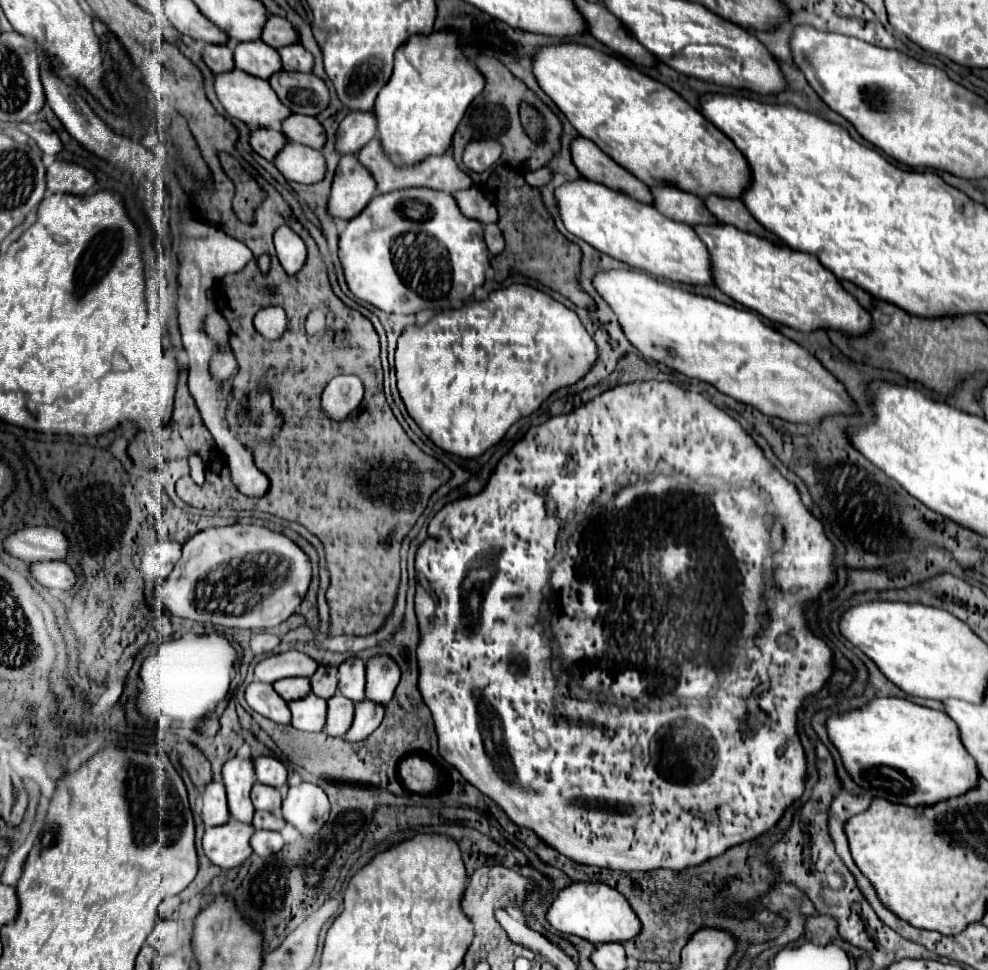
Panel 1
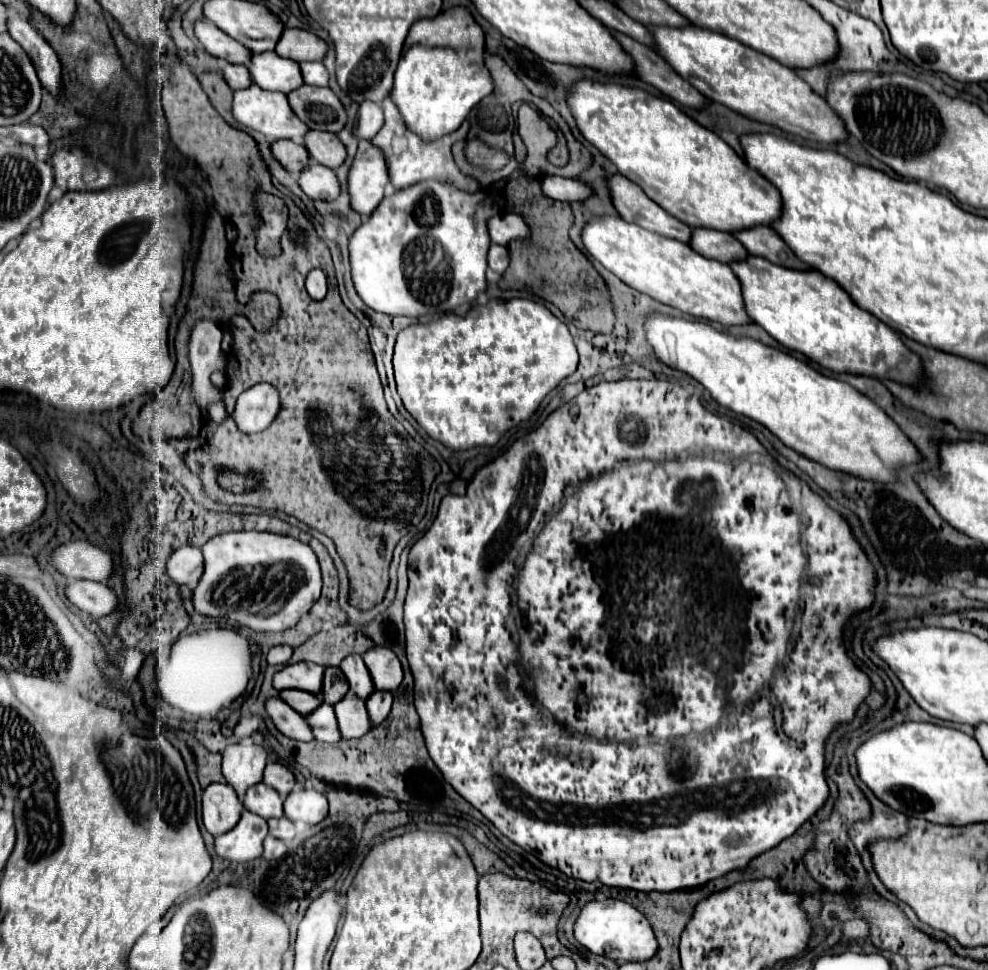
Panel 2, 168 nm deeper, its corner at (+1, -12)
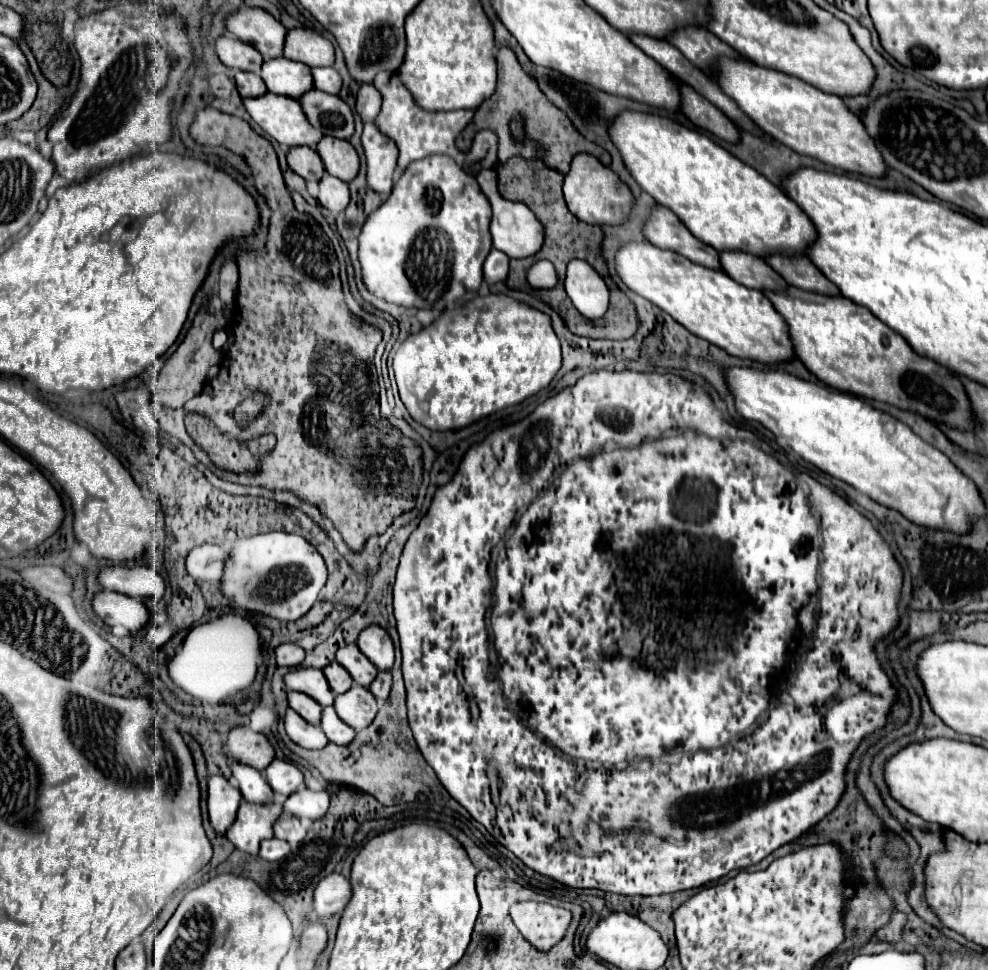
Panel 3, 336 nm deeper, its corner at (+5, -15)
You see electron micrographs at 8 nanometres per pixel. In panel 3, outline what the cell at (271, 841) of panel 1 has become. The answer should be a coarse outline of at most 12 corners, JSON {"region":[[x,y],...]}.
{"region":[[262,840],[258,856],[268,862],[290,852],[288,842]]}

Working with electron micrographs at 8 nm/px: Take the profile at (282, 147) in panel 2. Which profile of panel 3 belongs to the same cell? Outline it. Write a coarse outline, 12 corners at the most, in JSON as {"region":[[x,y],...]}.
{"region":[[308,146],[288,152],[288,166],[304,180],[320,182],[320,154]]}

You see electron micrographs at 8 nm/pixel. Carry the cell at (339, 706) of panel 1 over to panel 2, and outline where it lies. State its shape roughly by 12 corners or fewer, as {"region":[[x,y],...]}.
{"region":[[352,691],[334,705],[342,739],[368,733],[364,701]]}

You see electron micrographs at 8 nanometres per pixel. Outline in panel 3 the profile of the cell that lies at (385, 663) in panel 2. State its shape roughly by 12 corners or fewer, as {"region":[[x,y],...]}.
{"region":[[370,624],[358,636],[360,650],[378,670],[394,664],[390,634]]}

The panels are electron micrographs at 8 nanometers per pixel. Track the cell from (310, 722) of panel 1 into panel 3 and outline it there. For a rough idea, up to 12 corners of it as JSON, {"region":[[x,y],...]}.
{"region":[[324,708],[320,728],[334,744],[350,744],[354,728]]}

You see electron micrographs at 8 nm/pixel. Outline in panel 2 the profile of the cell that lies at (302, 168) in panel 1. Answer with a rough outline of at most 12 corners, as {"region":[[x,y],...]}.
{"region":[[316,161],[300,171],[298,185],[310,199],[334,201],[334,171]]}

